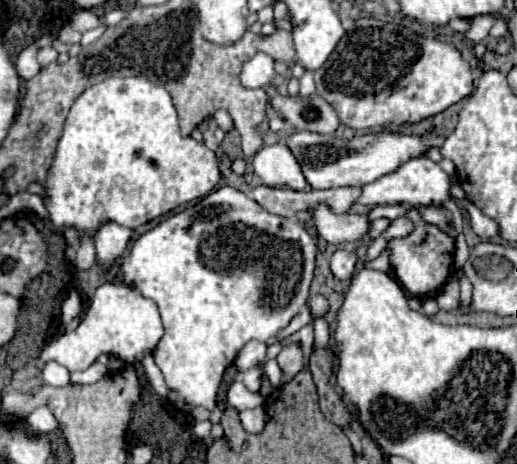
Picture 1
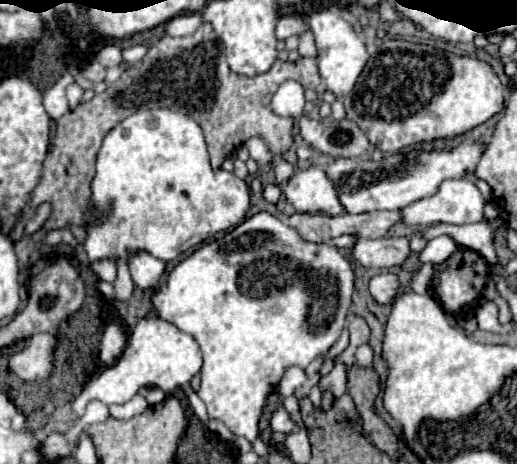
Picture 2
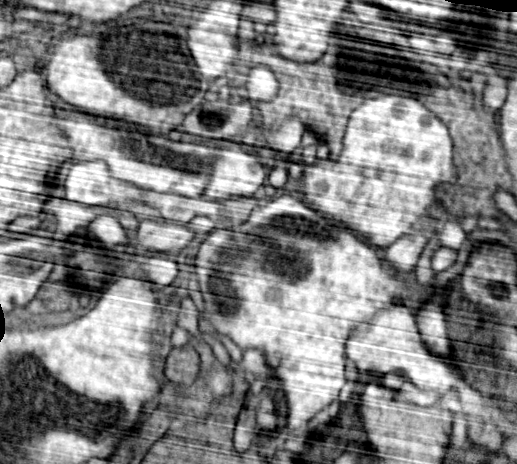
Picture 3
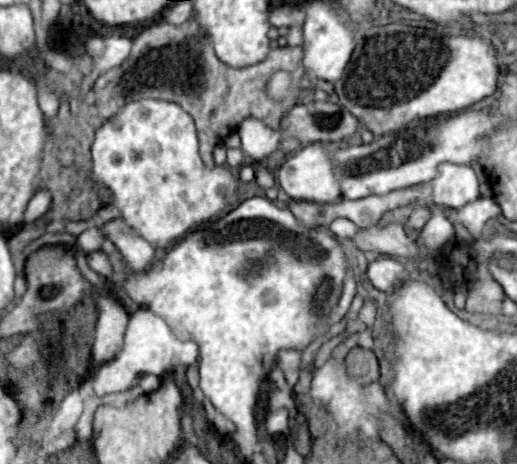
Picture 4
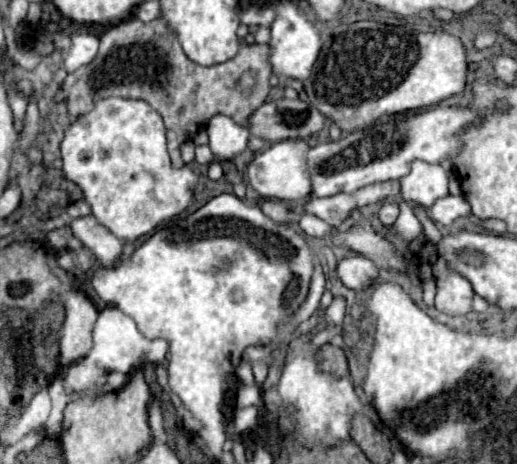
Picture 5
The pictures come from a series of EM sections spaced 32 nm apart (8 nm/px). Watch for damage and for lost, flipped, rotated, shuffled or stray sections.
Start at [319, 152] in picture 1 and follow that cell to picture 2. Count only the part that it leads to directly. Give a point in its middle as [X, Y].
[400, 180]

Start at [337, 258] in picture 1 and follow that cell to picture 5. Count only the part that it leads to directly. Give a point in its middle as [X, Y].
[359, 272]

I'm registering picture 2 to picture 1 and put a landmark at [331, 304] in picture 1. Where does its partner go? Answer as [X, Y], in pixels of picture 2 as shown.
[371, 328]

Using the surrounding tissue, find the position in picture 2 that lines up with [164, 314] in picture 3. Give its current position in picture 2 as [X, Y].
[383, 331]

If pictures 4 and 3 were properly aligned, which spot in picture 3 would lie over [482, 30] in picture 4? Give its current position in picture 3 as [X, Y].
[60, 28]

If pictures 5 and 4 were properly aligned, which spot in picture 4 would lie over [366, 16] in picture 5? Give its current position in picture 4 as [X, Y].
[398, 19]

